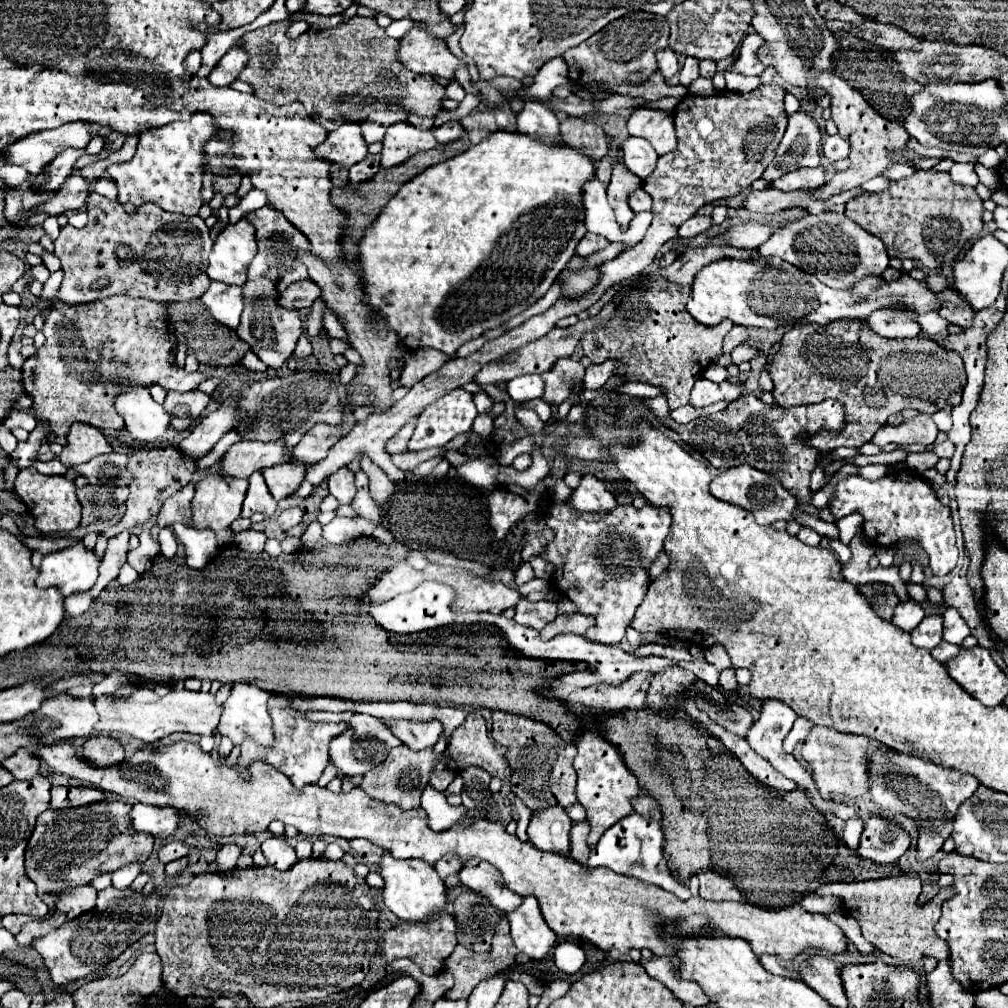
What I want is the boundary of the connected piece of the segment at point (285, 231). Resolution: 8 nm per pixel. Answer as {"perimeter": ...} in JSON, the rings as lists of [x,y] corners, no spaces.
{"perimeter":[[[263,206],[255,212],[249,212],[245,216],[253,228],[255,228],[255,238],[257,238],[257,254],[249,266],[249,276],[247,282],[243,284],[243,298],[245,298],[245,308],[241,314],[241,324],[237,328],[237,336],[245,340],[251,350],[259,356],[261,362],[265,362],[269,368],[281,368],[289,356],[295,350],[297,338],[303,334],[303,322],[299,316],[299,310],[285,310],[277,304],[277,278],[281,274],[281,268],[291,264],[293,260],[299,260],[295,256],[295,250],[301,248],[309,252],[309,240],[293,226],[285,216],[271,206]]]}

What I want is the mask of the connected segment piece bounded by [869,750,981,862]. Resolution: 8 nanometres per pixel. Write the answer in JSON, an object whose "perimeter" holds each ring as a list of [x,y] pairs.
{"perimeter":[[[879,750],[873,758],[871,766],[871,800],[879,806],[879,810],[885,816],[895,816],[899,812],[905,812],[909,818],[917,822],[921,828],[919,844],[917,844],[917,858],[925,862],[927,858],[935,856],[945,838],[951,834],[951,826],[955,822],[959,806],[969,800],[977,788],[981,786],[977,778],[965,776],[957,770],[949,770],[943,766],[937,766],[921,756],[903,754],[903,752],[889,752],[887,758]]]}

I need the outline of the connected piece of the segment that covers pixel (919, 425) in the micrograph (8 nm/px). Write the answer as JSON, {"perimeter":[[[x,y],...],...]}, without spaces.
{"perimeter":[[[917,414],[909,420],[903,420],[899,426],[883,426],[873,438],[871,442],[877,446],[885,446],[889,442],[897,442],[901,444],[925,444],[931,446],[937,438],[939,430],[933,422],[931,416],[927,414]]]}

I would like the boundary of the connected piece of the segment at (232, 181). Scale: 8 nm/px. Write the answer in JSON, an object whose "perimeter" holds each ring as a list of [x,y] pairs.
{"perimeter":[[[237,172],[233,176],[231,174],[229,176],[217,176],[213,180],[213,190],[221,192],[223,196],[227,196],[227,194],[235,194],[237,188],[239,188],[239,184],[241,184],[241,178],[239,178]]]}

